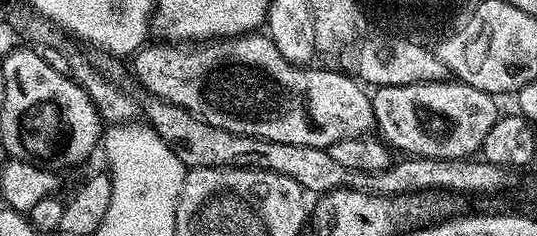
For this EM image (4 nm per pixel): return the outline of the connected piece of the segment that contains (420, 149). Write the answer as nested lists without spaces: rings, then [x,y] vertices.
[[[446,80],[443,82],[416,82],[402,86],[379,86],[372,91],[373,120],[380,137],[390,147],[405,150],[406,155],[422,158],[439,158],[446,153],[450,158],[472,159],[480,151],[481,145],[487,140],[487,132],[491,132],[491,124],[499,116],[498,99],[479,88],[471,88],[465,82]]]

